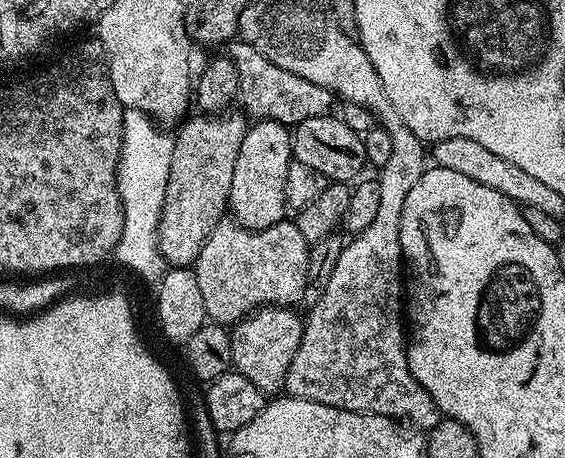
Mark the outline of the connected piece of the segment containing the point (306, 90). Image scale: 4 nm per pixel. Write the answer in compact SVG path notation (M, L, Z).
M231 42L228 47L228 56L235 63L236 73L239 74L238 94L240 103L242 101L241 110L251 120L271 119L293 129L299 123L308 121L312 117L332 117L336 121L344 121L348 129L359 133L365 133L375 126L376 119L368 109L354 105L351 101L334 95L328 89L321 88L312 81L304 80L296 73L280 69L272 61L268 61L263 53L258 52L246 42Z

